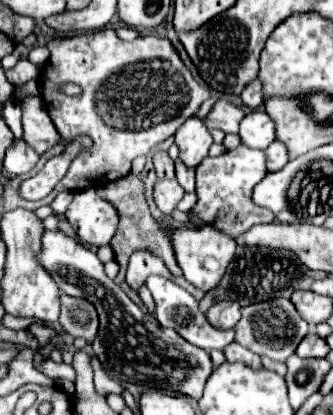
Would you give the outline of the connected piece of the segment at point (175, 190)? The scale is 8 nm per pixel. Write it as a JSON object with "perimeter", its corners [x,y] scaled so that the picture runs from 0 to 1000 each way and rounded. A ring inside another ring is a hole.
{"perimeter":[[[520,429],[520,434],[471,434],[465,439],[465,453],[459,453],[459,482],[471,492],[471,501],[514,520],[514,511],[526,506],[532,487],[550,477],[556,458],[538,448],[538,439]]]}

